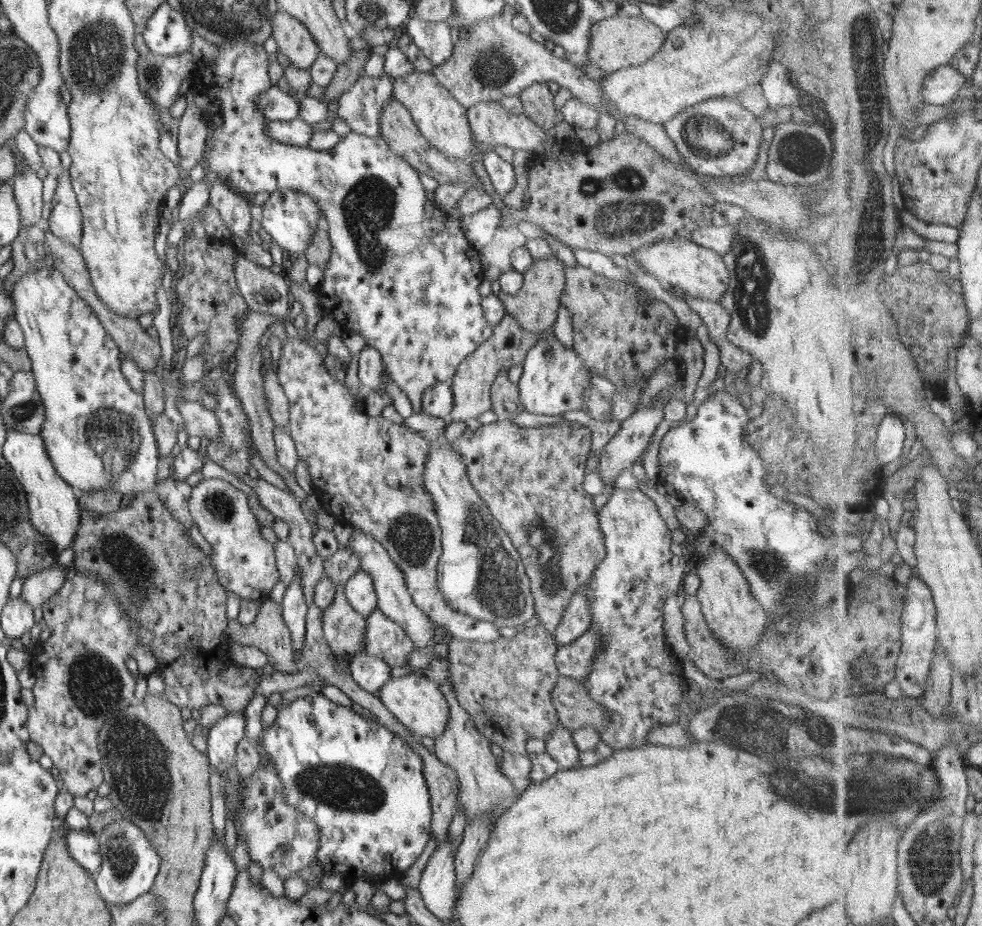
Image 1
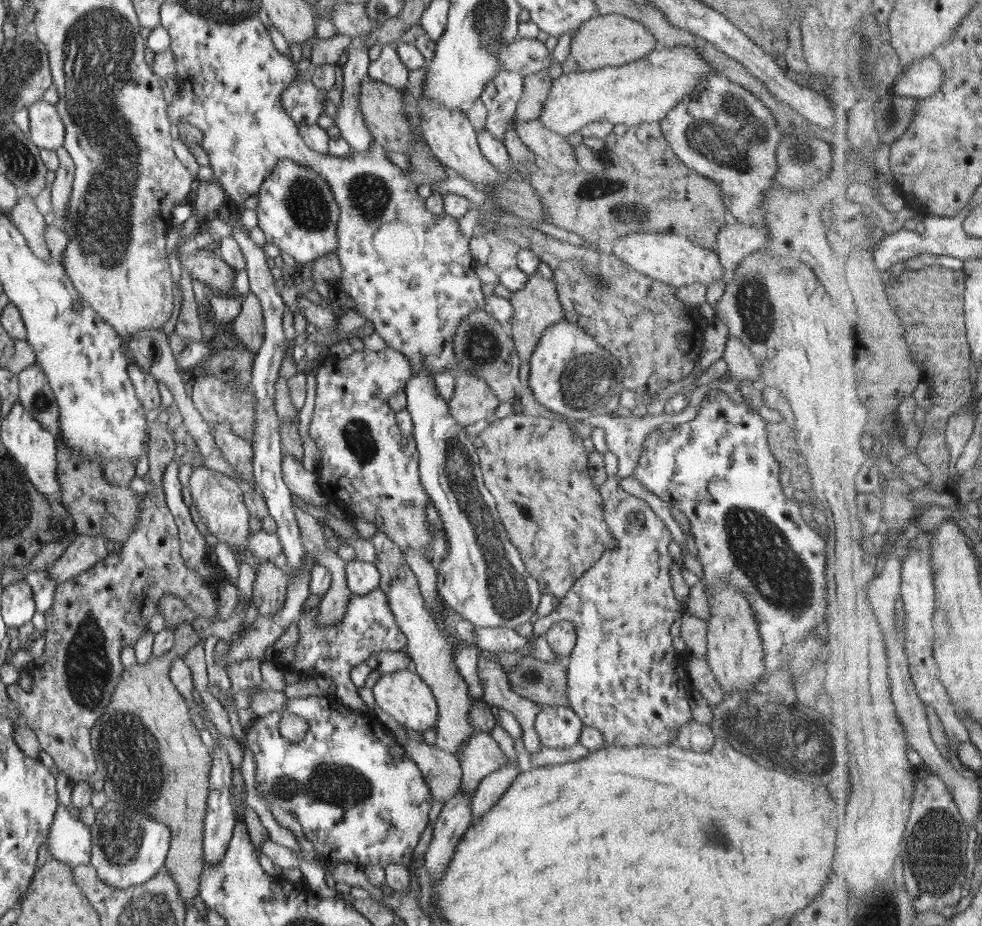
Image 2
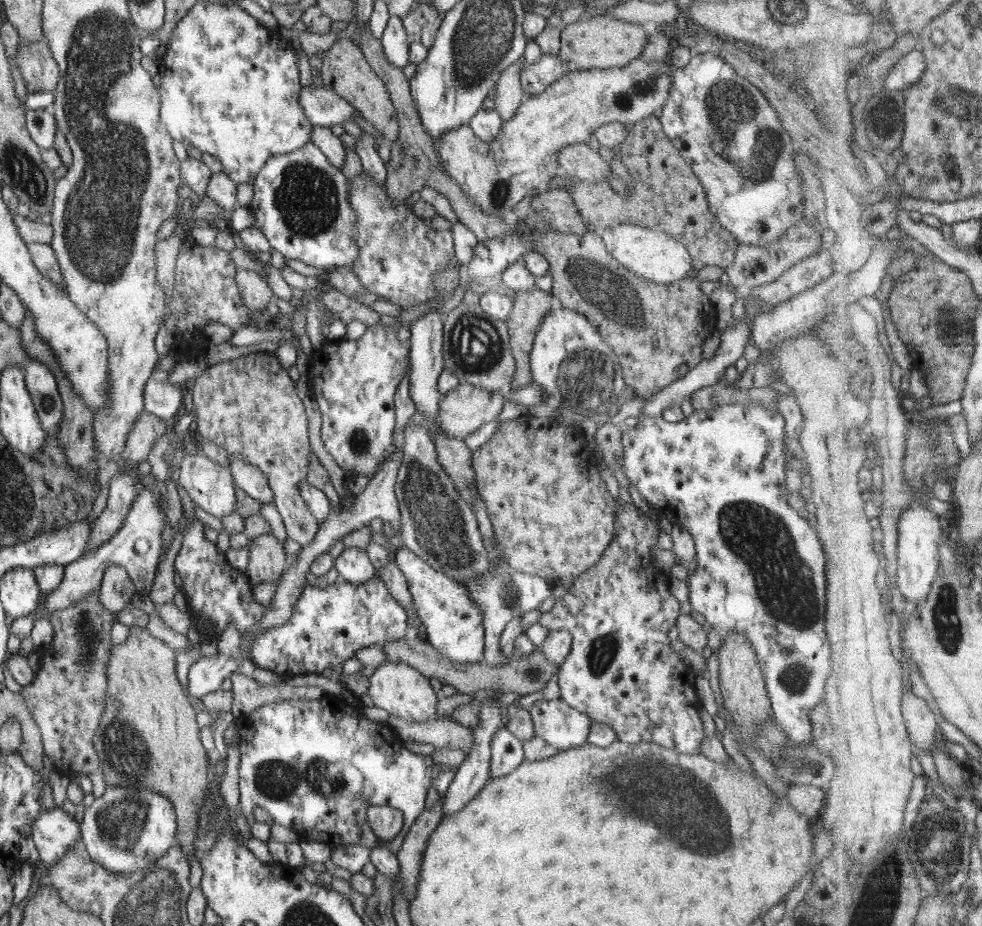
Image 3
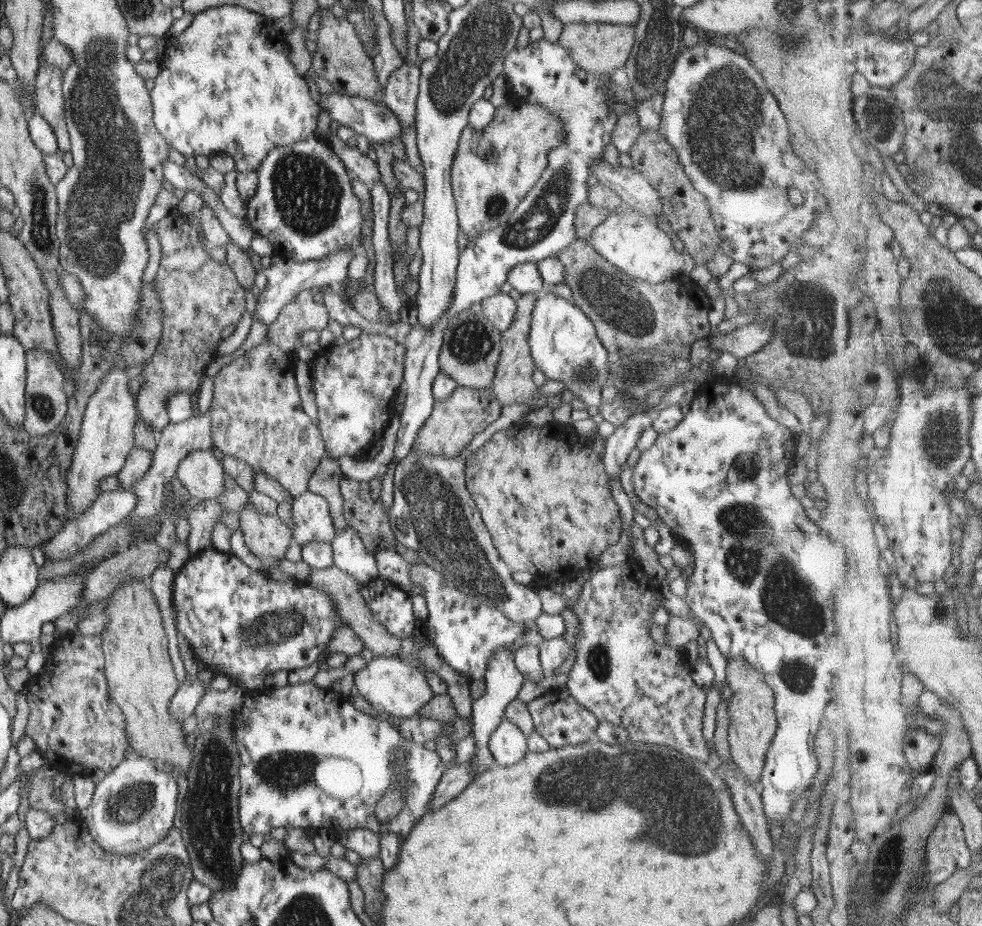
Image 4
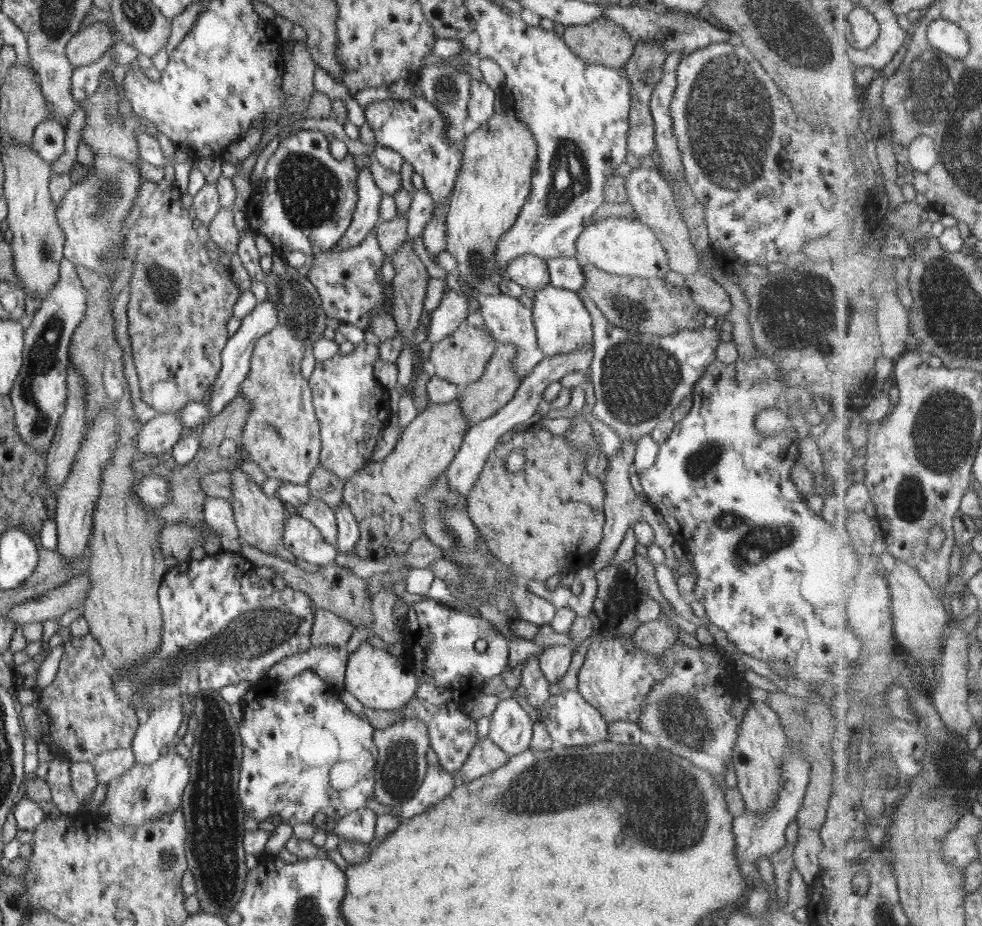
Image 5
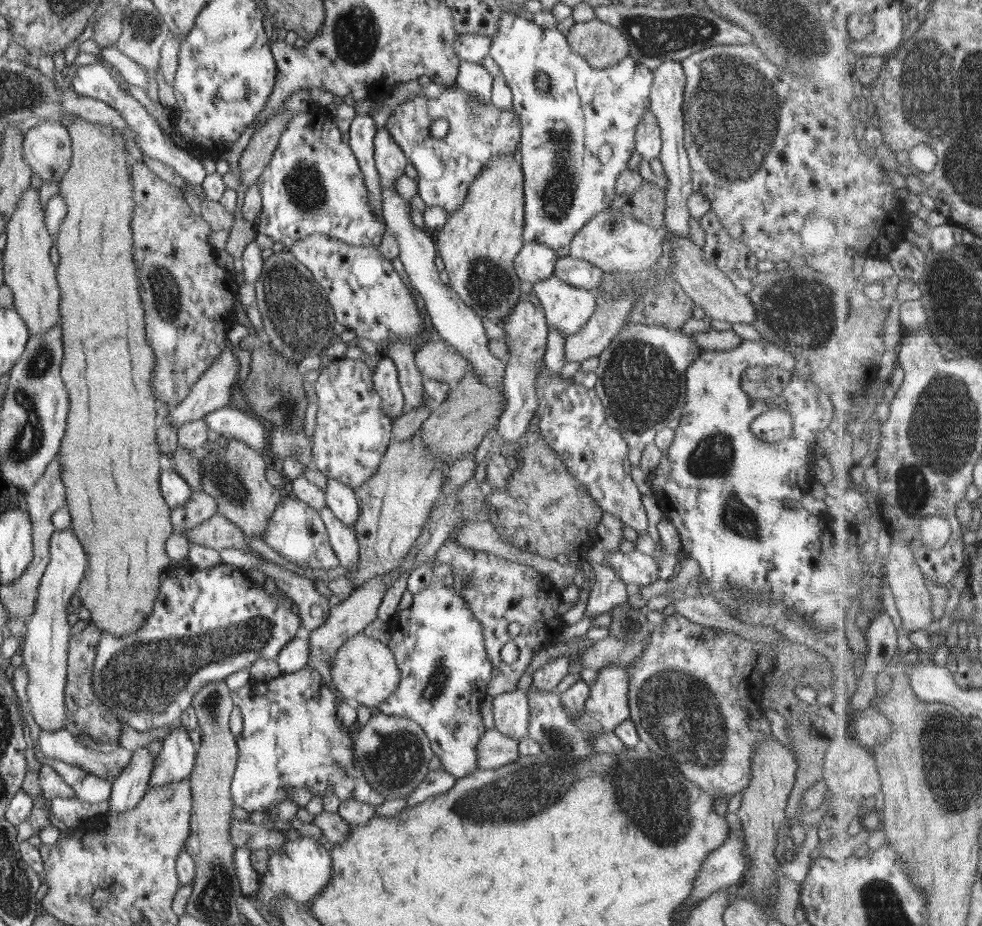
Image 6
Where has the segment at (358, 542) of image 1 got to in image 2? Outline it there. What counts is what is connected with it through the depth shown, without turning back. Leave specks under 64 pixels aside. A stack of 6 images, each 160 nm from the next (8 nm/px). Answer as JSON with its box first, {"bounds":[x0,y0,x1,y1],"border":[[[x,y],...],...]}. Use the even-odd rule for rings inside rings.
{"bounds":[370,532,476,756],"border":[[[377,532],[370,539],[376,549],[374,564],[380,573],[379,587],[387,594],[389,607],[394,613],[394,620],[407,638],[405,648],[408,656],[415,662],[414,671],[428,684],[439,708],[435,745],[457,756],[459,746],[476,733],[469,723],[469,710],[476,698],[469,694],[467,682],[459,673],[459,668],[453,660],[451,645],[439,631],[433,616],[425,606],[419,580],[406,562],[404,552],[387,537],[386,533]]]}

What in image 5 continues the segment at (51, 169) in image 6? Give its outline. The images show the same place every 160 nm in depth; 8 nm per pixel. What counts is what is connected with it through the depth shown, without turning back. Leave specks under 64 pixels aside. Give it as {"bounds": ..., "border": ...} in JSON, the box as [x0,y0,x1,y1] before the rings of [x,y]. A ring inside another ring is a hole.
{"bounds":[31,118,65,165],"border":[[[48,118],[34,129],[31,148],[46,164],[51,165],[64,153],[65,134],[58,121]]]}

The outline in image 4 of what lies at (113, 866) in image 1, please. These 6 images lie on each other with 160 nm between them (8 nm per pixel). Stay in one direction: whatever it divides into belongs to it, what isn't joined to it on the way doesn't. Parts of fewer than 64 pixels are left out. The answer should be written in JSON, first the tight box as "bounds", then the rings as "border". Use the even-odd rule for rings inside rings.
{"bounds":[80,757,178,856],"border":[[[146,757],[126,758],[95,786],[92,802],[80,810],[90,836],[108,854],[138,856],[164,840],[174,826],[178,782],[172,770],[159,768]]]}

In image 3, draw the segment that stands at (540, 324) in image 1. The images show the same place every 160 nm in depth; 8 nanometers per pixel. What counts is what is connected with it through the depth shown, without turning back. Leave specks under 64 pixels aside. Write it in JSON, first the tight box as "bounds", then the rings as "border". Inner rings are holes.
{"bounds":[505,286,552,392],"border":[[[536,286],[514,294],[512,310],[505,320],[510,335],[512,357],[516,362],[514,380],[509,388],[512,392],[534,382],[530,368],[530,354],[539,322],[551,309],[550,302],[552,293],[544,292]]]}

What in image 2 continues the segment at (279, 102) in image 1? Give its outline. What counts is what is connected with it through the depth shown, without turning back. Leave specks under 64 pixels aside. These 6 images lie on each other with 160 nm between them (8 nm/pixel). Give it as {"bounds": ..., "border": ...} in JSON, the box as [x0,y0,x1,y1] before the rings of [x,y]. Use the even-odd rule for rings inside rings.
{"bounds":[281,80,326,125],"border":[[[311,80],[306,82],[294,81],[281,95],[286,112],[297,125],[316,125],[324,113],[325,97],[326,91],[316,88]]]}

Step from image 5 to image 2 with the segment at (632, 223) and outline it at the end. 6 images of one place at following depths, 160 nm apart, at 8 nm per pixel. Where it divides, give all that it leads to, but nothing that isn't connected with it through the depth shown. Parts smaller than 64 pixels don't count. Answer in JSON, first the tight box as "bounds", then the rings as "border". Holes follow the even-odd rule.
{"bounds":[611,231,723,288],"border":[[[652,231],[631,232],[618,237],[611,251],[614,256],[640,273],[646,273],[655,281],[665,282],[677,288],[694,282],[701,282],[708,287],[715,280],[720,282],[723,278],[723,266],[716,252],[693,243],[683,235]]]}

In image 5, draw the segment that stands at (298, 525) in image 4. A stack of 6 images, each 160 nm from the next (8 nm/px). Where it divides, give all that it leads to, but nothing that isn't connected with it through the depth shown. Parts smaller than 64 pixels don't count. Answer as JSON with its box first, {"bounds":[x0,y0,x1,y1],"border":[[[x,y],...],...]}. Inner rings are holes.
{"bounds":[290,496,337,545],"border":[[[311,496],[305,504],[290,507],[290,511],[295,511],[304,515],[319,531],[322,533],[324,540],[331,545],[337,544],[337,520],[335,519],[335,511],[330,508],[323,500]]]}

